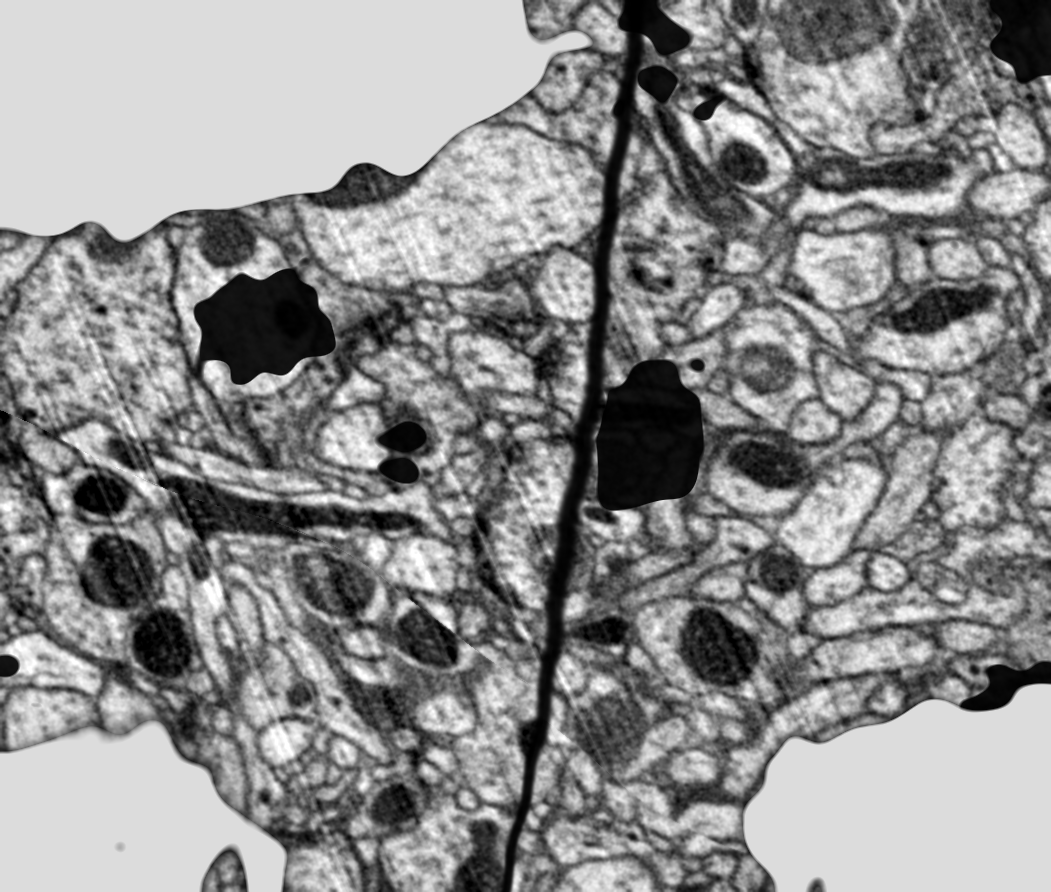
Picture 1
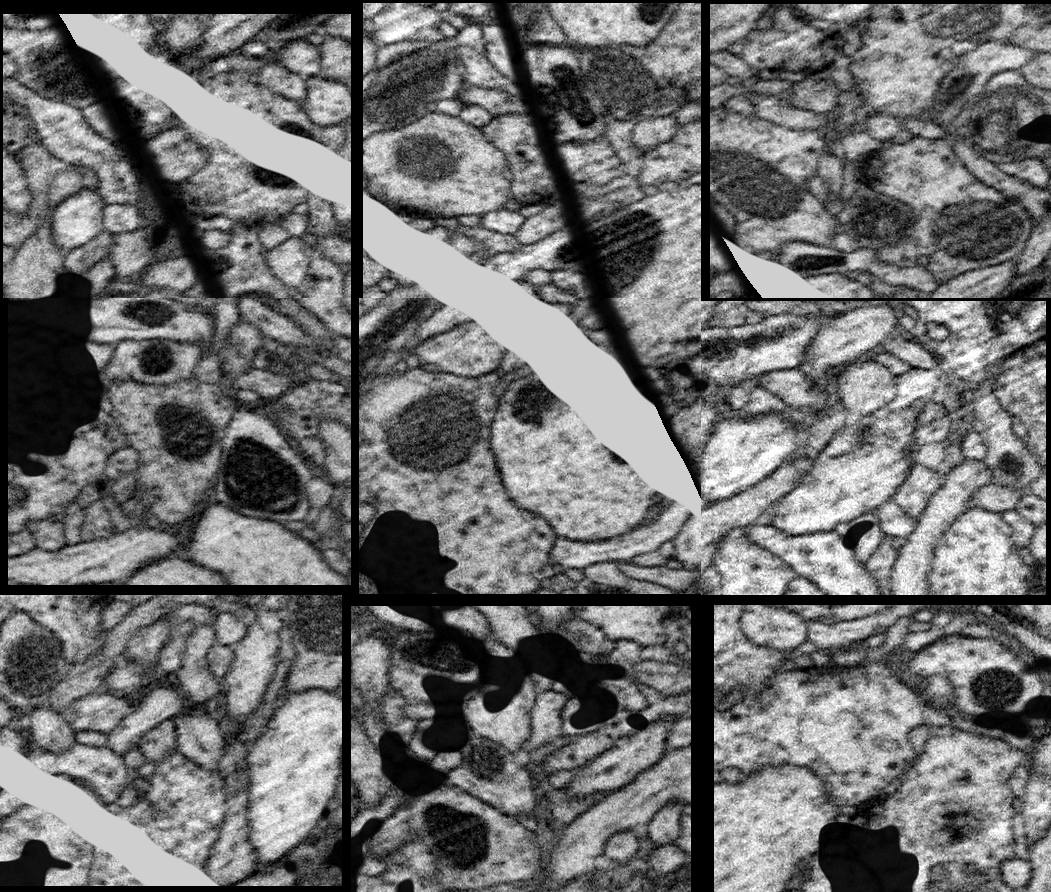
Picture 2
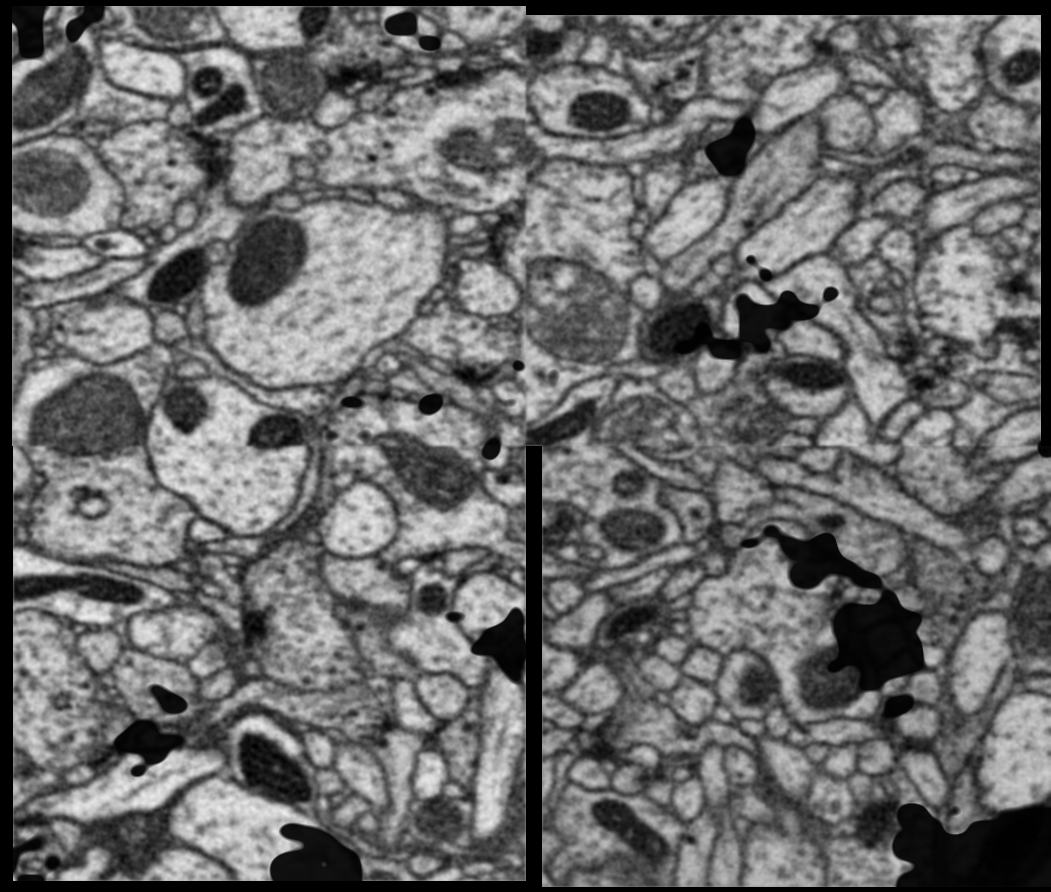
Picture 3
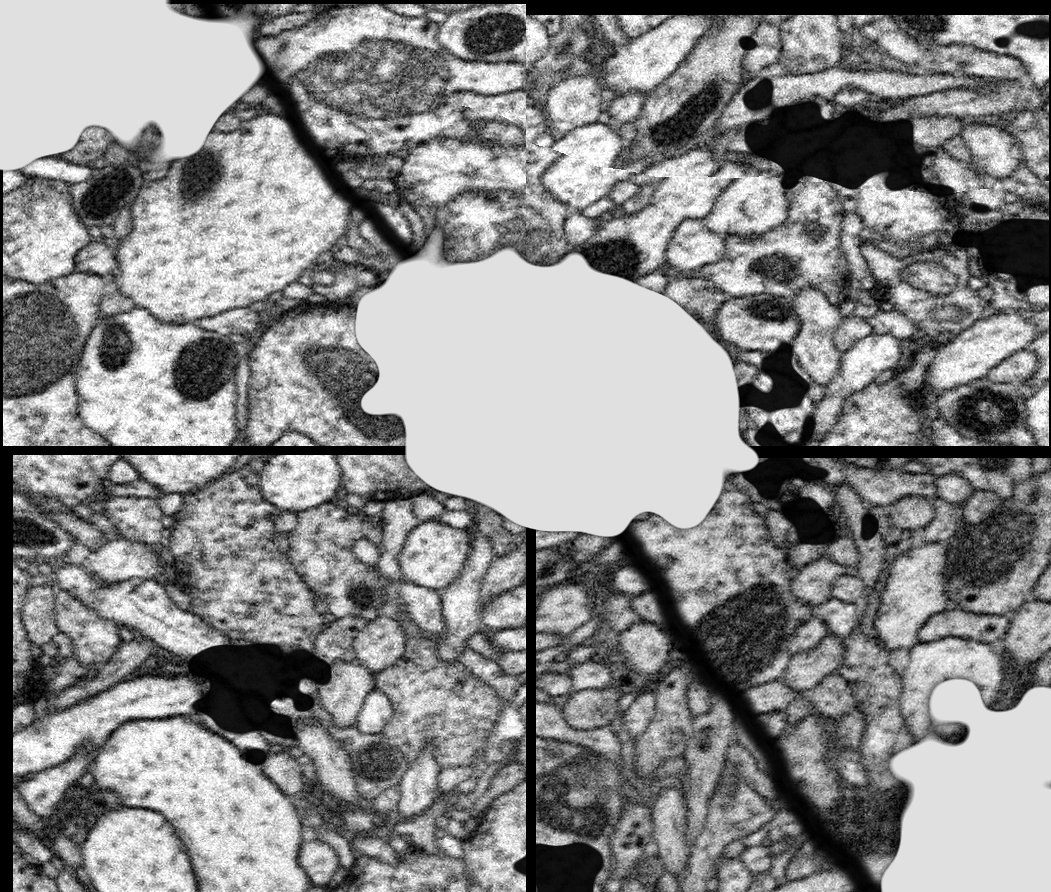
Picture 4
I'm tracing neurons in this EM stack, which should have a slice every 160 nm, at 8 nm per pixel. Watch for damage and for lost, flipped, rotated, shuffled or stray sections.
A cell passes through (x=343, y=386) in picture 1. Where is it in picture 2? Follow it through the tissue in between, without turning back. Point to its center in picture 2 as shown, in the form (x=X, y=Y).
(x=572, y=554)

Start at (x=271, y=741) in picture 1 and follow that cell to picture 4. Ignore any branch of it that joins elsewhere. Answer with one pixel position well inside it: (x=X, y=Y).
(x=377, y=711)

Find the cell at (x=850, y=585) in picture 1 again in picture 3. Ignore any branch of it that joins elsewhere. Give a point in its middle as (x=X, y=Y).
(x=903, y=417)

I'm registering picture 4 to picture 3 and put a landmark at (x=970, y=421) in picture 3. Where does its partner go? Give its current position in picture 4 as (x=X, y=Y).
(x=908, y=351)

